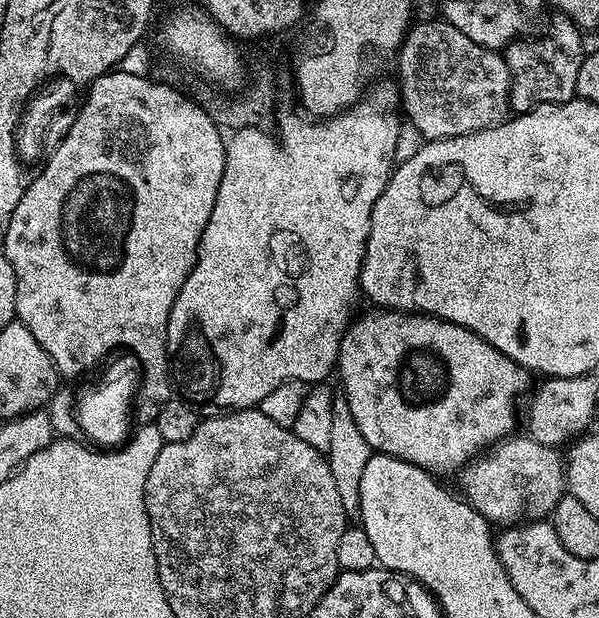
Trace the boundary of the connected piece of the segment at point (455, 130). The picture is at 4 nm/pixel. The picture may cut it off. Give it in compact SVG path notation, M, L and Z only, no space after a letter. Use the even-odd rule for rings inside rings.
M444 18L429 19L426 23L414 22L405 33L397 57L397 67L401 70L401 111L404 118L419 129L425 141L465 135L468 131L494 127L510 118L510 78L504 54L487 49L483 45L475 45L471 37L459 33L459 29L445 22Z

